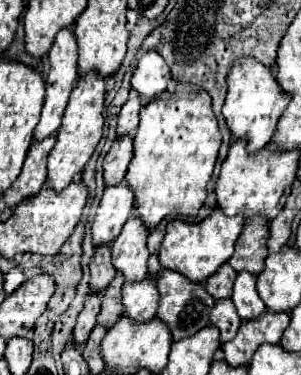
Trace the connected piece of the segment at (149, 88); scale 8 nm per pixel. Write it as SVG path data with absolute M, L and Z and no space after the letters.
M151 50L139 58L131 78L131 86L133 90L139 92L141 104L147 104L169 86L169 80L171 80L171 70L167 62L161 58L161 54Z

